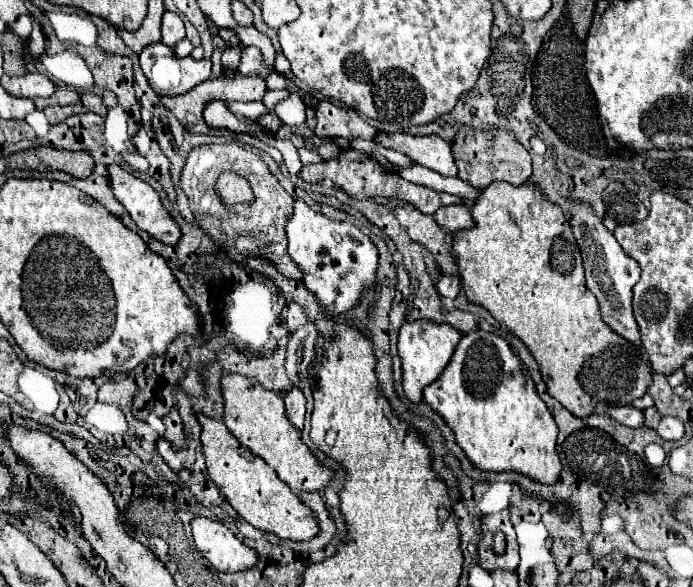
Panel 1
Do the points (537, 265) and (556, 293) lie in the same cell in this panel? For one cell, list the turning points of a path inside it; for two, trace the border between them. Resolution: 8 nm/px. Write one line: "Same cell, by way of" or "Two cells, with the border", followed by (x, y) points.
Same cell, by way of (550, 280)

